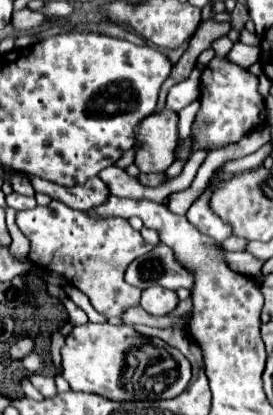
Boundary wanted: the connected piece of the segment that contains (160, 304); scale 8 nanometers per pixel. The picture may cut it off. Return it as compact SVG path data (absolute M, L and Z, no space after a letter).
M148 287L146 291L142 291L140 307L144 307L150 315L164 317L164 315L172 313L176 309L176 305L178 305L178 297L170 289L164 289L164 287Z

